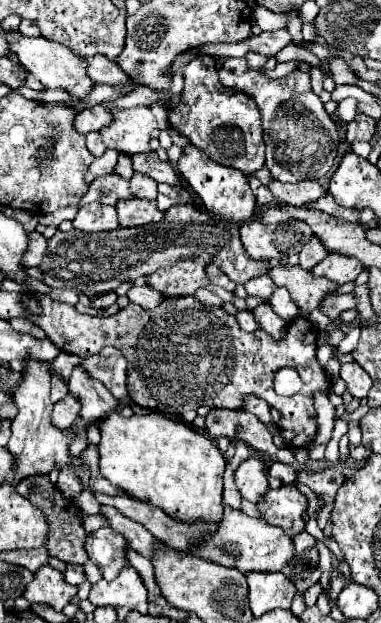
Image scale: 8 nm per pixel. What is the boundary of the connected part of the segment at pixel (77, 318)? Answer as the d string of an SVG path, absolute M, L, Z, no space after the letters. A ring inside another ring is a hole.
M37 294L41 302L41 316L33 316L33 322L47 334L47 338L67 354L75 354L81 358L89 358L95 354L101 346L115 346L123 352L127 358L127 388L131 400L141 408L153 408L165 414L183 414L185 408L231 408L239 410L243 408L243 402L247 396L255 394L257 398L263 398L271 408L277 408L281 412L281 436L289 446L309 446L317 432L317 416L313 408L313 390L323 388L327 390L331 380L319 366L315 352L317 352L317 328L309 318L295 318L285 328L283 338L275 340L263 330L255 332L243 332L235 320L235 316L223 312L223 308L201 306L195 296L179 296L179 298L165 298L155 310L143 310L139 304L129 304L123 310L119 310L113 316L89 316L75 310L71 304L53 302L45 294ZM291 366L299 372L303 378L303 388L295 396L279 396L273 390L273 374L283 368Z

